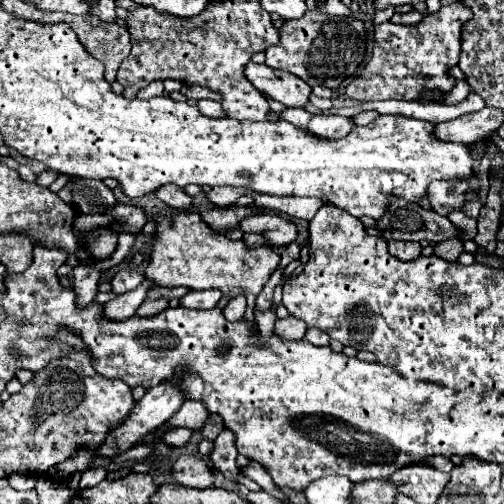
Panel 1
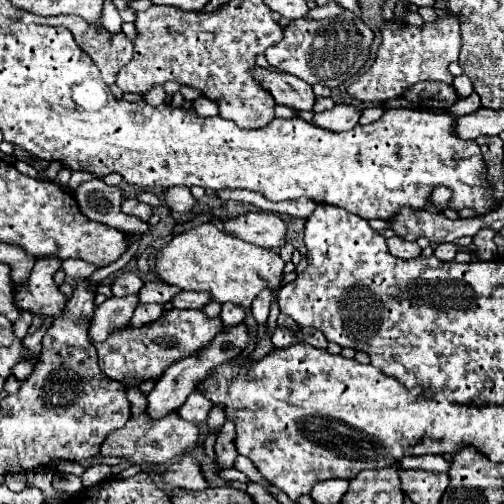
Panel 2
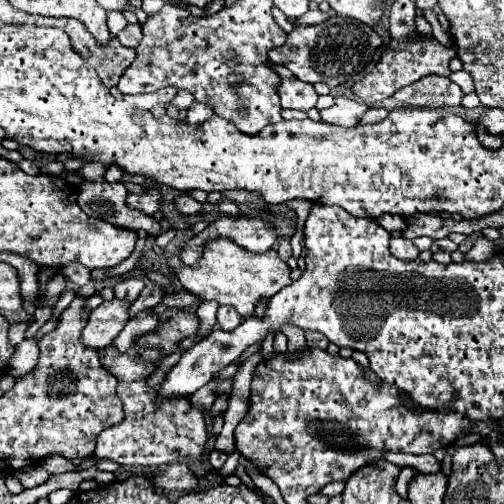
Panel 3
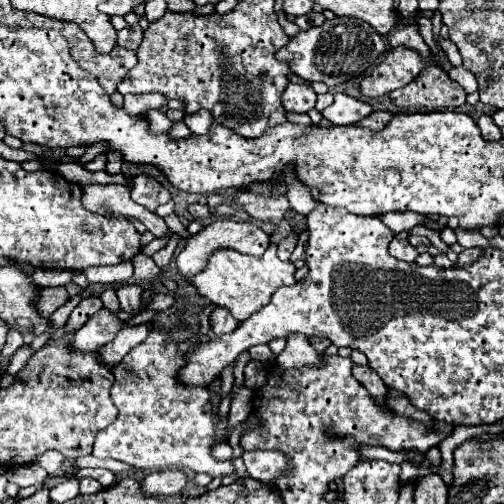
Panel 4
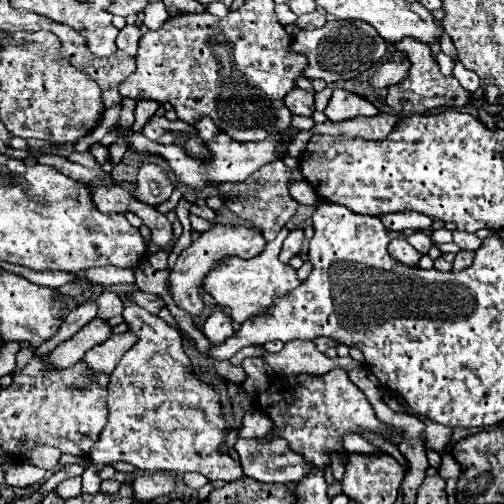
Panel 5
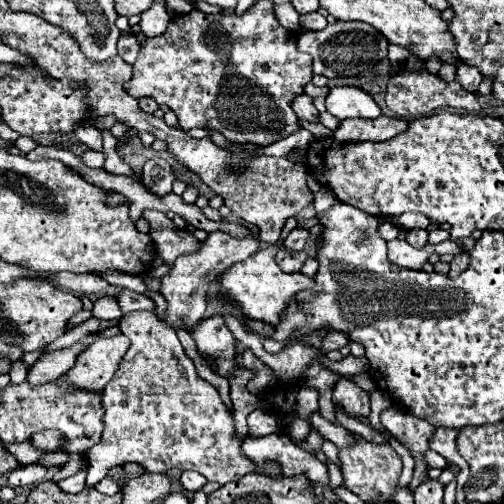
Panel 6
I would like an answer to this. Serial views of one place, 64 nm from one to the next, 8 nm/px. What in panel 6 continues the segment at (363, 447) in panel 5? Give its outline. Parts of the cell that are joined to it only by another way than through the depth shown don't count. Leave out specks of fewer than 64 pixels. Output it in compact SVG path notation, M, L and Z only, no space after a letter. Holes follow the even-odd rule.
M312 412L312 416L310 416L310 424L312 424L312 426L314 426L326 440L334 442L338 448L344 448L344 446L348 446L348 444L352 442L350 436L348 436L348 430L346 430L346 428L342 428L340 424L330 424L328 420L322 418L320 412Z

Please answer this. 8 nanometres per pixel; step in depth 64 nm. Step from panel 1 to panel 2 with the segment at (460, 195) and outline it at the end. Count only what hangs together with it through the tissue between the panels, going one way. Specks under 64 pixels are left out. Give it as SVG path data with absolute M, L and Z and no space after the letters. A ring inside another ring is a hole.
M440 186L440 188L434 188L432 190L432 204L438 208L438 210L446 210L448 208L448 200L450 200L450 190L448 188L444 188L444 186Z

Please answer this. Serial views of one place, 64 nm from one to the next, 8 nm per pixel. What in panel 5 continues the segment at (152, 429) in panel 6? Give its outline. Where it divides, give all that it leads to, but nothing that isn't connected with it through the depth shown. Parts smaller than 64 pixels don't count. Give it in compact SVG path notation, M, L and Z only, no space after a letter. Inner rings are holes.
M126 294L120 298L124 302L122 318L128 330L136 332L138 342L112 372L108 384L108 424L92 448L94 456L88 454L90 466L82 474L82 492L98 492L102 482L100 468L120 460L150 472L200 472L210 482L242 478L240 462L220 450L228 434L220 396L194 374L180 334L158 316L132 304Z

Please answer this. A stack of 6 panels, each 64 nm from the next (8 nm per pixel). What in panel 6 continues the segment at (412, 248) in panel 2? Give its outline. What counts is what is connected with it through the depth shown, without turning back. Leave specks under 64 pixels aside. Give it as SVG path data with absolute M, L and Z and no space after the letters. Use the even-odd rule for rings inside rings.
M390 240L388 242L388 260L396 266L404 266L410 270L422 270L432 254L458 254L462 248L456 242L440 242L440 244L426 244L422 248L410 246L406 240Z

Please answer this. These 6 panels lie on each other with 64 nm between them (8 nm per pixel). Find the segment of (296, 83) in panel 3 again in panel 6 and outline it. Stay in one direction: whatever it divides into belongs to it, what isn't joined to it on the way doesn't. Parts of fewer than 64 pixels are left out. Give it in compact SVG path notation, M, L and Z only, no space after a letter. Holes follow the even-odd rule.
M306 94L298 96L298 98L292 102L292 108L294 108L296 116L298 116L302 122L318 122L318 118L320 118L320 112L316 110L316 106L312 104L312 100L310 100Z

